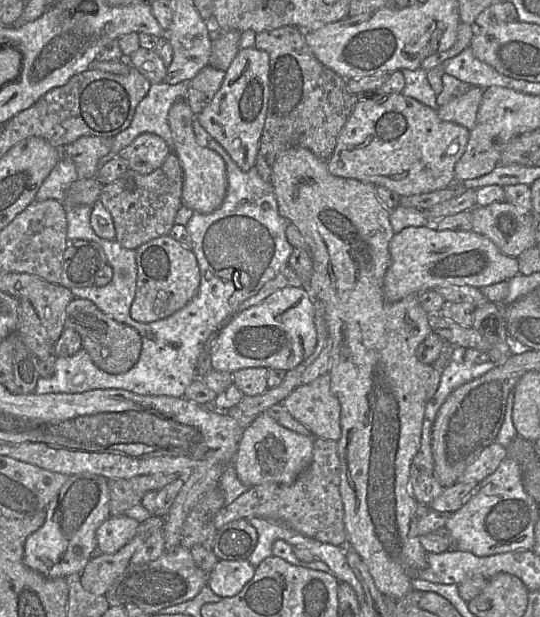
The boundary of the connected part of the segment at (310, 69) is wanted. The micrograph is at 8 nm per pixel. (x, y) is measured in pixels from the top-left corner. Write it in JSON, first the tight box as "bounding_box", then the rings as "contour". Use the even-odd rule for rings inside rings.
{"bounding_box":[254,26,356,183],"contour":[[[295,26],[256,33],[254,47],[269,55],[269,96],[255,167],[268,183],[276,159],[290,148],[306,148],[318,158],[328,160],[356,103],[356,95],[347,88],[347,80],[314,56],[304,34]]]}

